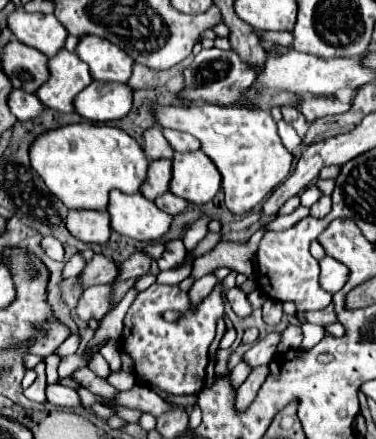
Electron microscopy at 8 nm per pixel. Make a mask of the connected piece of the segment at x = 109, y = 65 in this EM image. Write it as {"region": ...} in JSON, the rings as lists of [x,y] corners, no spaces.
{"region":[[[86,35],[80,39],[76,47],[76,55],[88,63],[90,75],[96,81],[116,81],[116,83],[126,83],[132,75],[132,65],[134,61],[114,43]]]}

